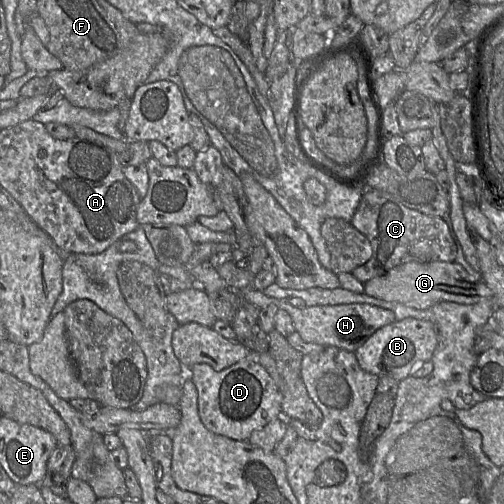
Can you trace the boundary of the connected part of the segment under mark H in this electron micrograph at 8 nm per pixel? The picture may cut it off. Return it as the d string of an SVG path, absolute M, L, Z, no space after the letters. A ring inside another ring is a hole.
M254 288L238 292L243 299L258 308L274 304L279 309L287 311L292 318L295 330L305 342L316 343L325 347L335 346L350 352L355 352L376 330L396 321L395 314L391 310L370 304L352 303L296 307L291 305L288 300L267 296Z

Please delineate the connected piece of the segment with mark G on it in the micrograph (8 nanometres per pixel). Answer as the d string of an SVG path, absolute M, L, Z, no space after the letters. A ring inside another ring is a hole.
M455 261L408 262L398 265L386 274L364 283L364 294L389 302L398 302L415 309L426 309L439 302L473 304L481 299L491 299L493 291L483 280L474 280Z

